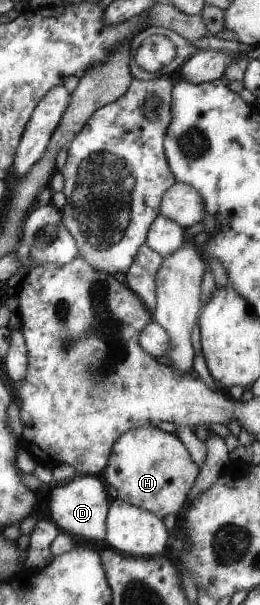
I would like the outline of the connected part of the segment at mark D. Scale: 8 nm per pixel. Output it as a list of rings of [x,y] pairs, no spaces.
[[[81,475],[73,476],[66,483],[52,488],[47,494],[51,520],[62,532],[90,542],[102,542],[105,537],[105,518],[109,507],[105,487],[106,484],[100,476]]]

